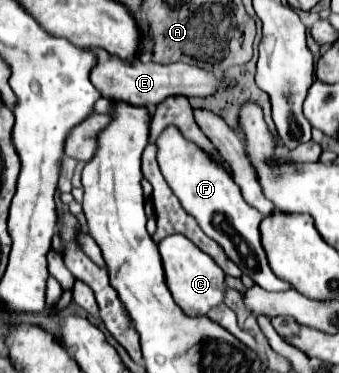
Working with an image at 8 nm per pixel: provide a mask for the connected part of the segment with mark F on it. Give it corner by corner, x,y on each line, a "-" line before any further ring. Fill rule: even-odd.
174,125
166,127
154,141
154,145
158,147
156,157
166,183
170,185
186,213
198,221
202,231
210,239
214,239
226,251
226,255
242,269
242,273
252,277
252,281
262,289
266,291
290,289
292,285
286,285
286,281
274,277
272,269
268,267
266,253
260,245
258,229
264,217
258,213
258,209
244,201
240,187
234,183
234,179
218,163
214,163
196,143
184,139
180,129

